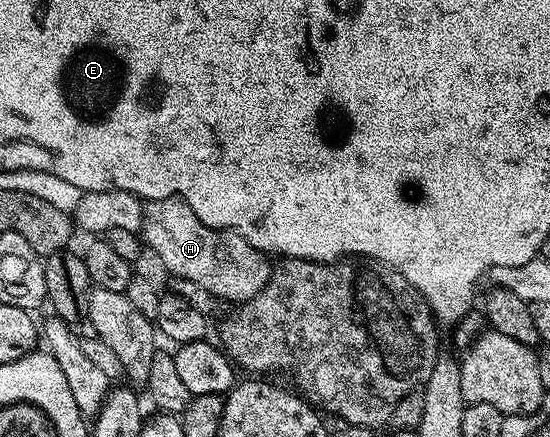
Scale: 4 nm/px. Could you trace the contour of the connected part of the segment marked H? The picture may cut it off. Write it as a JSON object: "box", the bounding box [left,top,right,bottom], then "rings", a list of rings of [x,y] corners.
{"box":[141,197,272,305],"rings":[[[180,197],[149,200],[144,207],[141,234],[145,246],[158,254],[174,277],[208,289],[215,300],[228,299],[232,305],[246,303],[270,280],[272,263],[265,251],[257,251],[235,231],[215,231],[204,225]]]}

